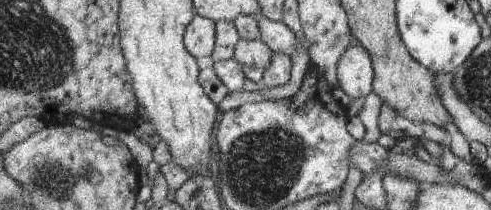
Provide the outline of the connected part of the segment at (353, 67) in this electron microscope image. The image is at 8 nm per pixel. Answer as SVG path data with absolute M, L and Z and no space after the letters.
M360 42L346 49L337 66L340 88L350 98L364 98L373 91L375 70L369 50Z

